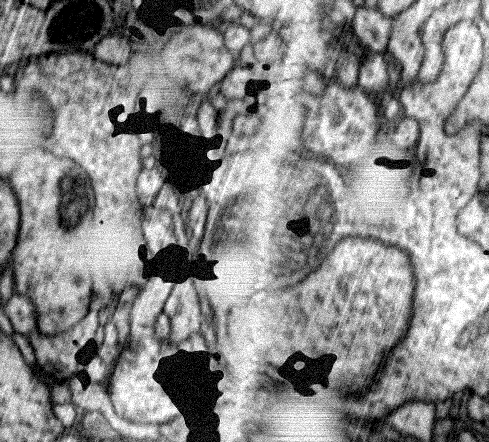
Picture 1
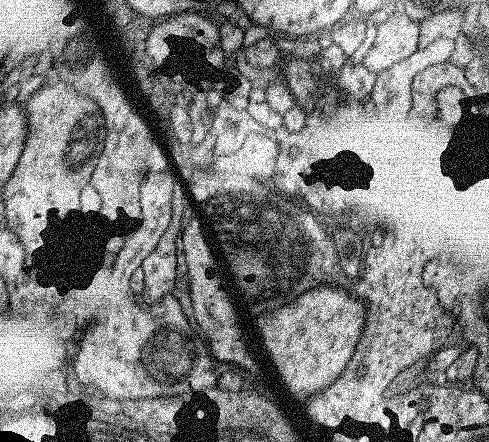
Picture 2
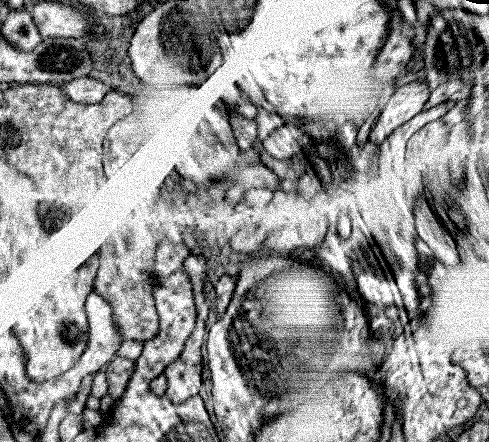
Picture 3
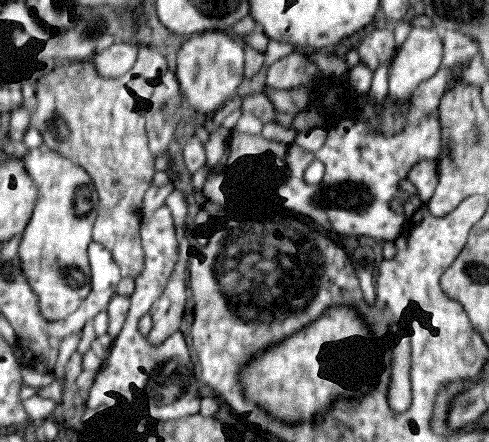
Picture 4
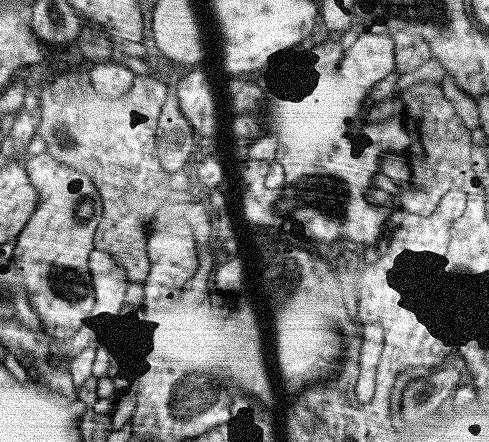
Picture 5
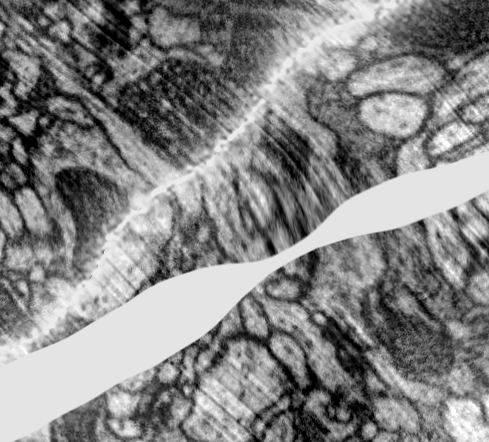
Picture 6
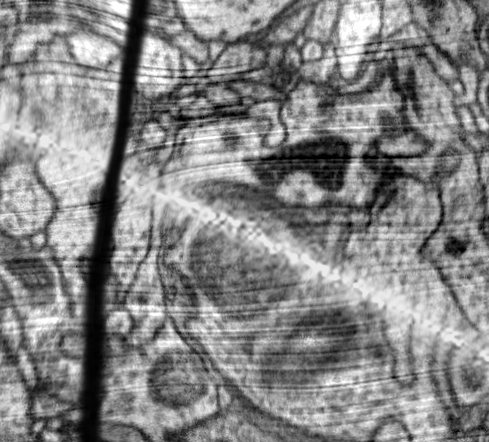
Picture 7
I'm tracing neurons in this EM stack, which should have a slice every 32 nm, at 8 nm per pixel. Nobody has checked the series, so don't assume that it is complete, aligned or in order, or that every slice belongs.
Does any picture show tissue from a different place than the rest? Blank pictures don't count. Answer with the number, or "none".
6

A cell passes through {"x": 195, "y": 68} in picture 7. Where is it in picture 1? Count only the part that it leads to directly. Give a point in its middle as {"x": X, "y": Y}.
{"x": 237, "y": 37}

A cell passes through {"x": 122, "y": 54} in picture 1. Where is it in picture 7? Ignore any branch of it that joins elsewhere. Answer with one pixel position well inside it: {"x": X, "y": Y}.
{"x": 87, "y": 49}

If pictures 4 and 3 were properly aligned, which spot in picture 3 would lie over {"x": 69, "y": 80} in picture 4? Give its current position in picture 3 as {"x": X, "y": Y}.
{"x": 29, "y": 99}

